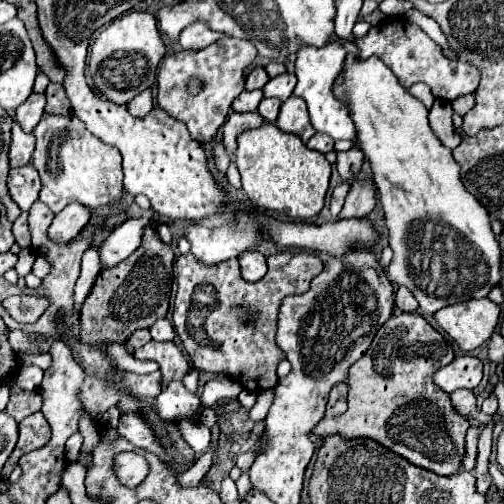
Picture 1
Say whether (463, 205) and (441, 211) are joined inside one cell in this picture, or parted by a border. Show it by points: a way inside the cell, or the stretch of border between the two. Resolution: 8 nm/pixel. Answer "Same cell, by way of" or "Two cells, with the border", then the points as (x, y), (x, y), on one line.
Same cell, by way of (452, 203)

